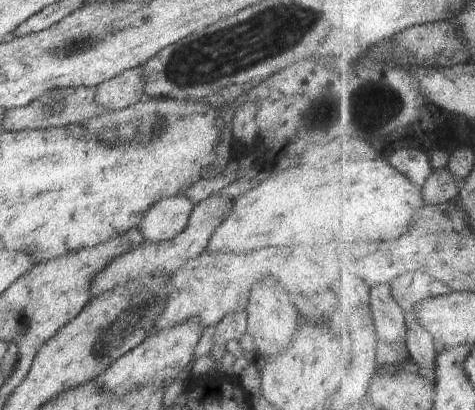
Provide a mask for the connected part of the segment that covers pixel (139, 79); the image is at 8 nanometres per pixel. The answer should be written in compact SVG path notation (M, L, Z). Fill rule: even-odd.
M141 67L124 71L113 79L95 87L94 104L108 112L129 107L145 99L144 82L145 78L141 73Z

